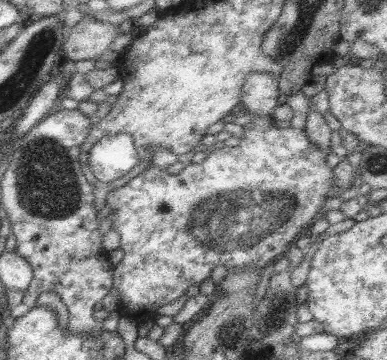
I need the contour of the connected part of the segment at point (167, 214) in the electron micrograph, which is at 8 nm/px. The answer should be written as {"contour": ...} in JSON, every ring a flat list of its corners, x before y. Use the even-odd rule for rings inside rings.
{"contour":[[260,72,250,73,246,77,246,81,244,81,241,87,240,104,244,112,253,115,253,120,243,127,244,135,241,138,240,145,236,147,225,145,222,148,216,148,214,152,207,155,205,160,198,164,191,163,186,165,178,174,169,174,166,170,151,165,140,173,140,175,128,181,126,185,120,187,120,189,114,188,111,192,107,193,106,205,111,209,111,214,109,215,111,229,120,234,120,249,124,250,124,257,114,268,113,273,113,287,118,291,118,295,121,296,119,301,119,311,122,311,121,317,128,317,128,319,136,321,138,325,149,319,156,320,158,317,156,313,158,308,184,296,186,291,188,291,188,287,199,286,205,280,208,280,211,277,211,272,217,266,236,269,236,271,244,268,248,269,248,271,250,271,250,268,263,269,269,262,276,259,280,253,287,251,292,244,300,243,300,231,310,228,314,225,315,219,324,215,326,209,323,208,323,205,328,197,339,197,346,200,360,195,358,194,358,187,350,186,344,189,334,183,334,170,326,164,326,157,331,153,330,150,321,150,319,147,316,147,306,135,305,130,292,127,278,128,274,125,276,119,273,116,273,110,278,105,278,97,281,94,278,81,277,77]]}

